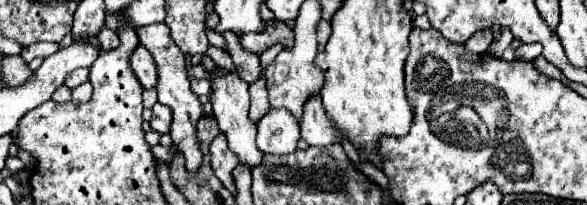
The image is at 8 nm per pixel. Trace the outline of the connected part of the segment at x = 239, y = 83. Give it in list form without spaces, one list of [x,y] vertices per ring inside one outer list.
[[[228,73],[226,77],[218,77],[218,79],[212,81],[212,95],[210,95],[210,99],[212,99],[212,115],[216,117],[220,131],[226,135],[230,151],[236,153],[240,163],[248,165],[250,169],[260,165],[260,159],[264,157],[264,153],[254,143],[256,125],[248,119],[248,107],[250,107],[248,83],[242,81],[236,73]]]

